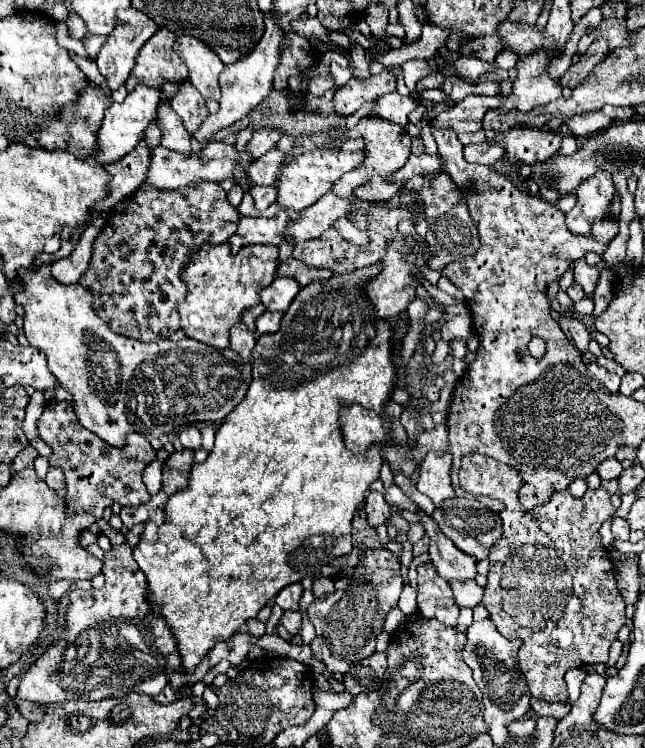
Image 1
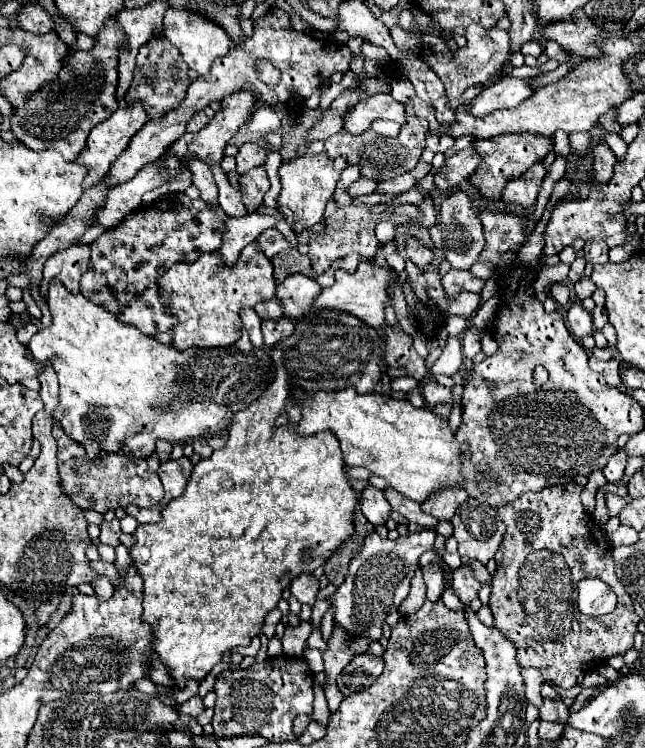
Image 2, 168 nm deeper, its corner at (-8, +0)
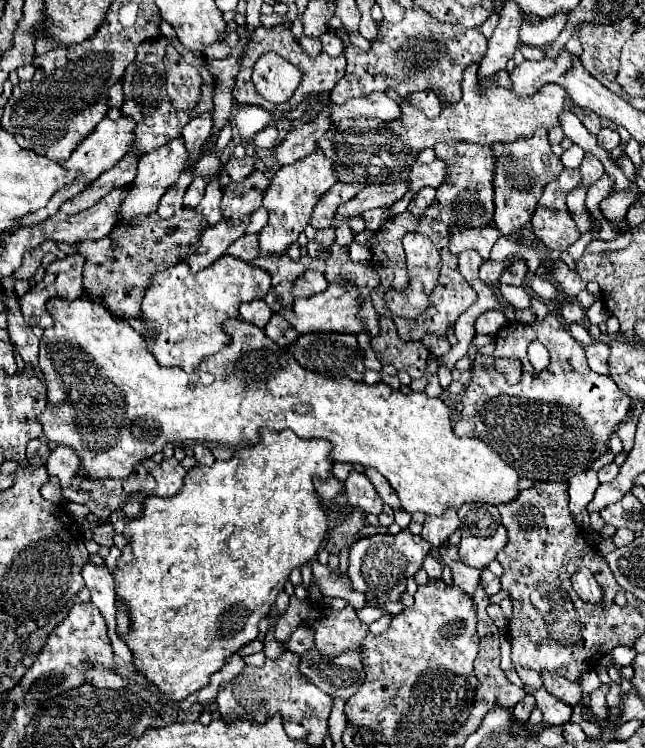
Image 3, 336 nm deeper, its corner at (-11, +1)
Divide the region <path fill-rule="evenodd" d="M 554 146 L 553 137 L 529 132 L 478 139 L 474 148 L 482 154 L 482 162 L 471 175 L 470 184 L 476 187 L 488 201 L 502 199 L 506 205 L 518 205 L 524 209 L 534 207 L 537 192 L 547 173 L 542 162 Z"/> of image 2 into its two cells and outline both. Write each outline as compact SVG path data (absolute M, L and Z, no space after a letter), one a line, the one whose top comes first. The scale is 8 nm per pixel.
M529 132L504 134L488 139L478 139L474 148L482 154L481 165L470 177L470 184L476 187L488 201L502 199L503 187L517 177L521 177L531 166L542 163L554 149L555 140L551 136L534 135Z
M542 163L531 166L521 177L517 177L503 187L502 202L506 205L518 205L524 209L534 207L537 192L546 173Z

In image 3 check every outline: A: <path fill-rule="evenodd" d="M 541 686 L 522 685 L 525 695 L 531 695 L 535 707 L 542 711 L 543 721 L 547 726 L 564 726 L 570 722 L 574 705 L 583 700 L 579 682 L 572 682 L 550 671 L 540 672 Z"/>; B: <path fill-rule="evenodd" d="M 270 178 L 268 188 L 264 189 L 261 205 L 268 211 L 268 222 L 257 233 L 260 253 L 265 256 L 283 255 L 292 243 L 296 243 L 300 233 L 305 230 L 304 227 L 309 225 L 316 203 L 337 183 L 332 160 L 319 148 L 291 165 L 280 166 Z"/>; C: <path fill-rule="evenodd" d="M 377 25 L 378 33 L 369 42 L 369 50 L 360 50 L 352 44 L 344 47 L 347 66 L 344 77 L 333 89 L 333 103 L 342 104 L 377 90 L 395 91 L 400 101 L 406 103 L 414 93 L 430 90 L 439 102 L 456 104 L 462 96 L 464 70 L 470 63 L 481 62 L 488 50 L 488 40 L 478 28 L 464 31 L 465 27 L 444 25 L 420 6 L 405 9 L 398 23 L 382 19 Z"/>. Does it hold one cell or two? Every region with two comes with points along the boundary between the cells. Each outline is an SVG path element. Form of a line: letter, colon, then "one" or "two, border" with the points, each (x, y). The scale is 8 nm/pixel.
A: two, border (541, 684), (556, 697), (572, 706)
B: one
C: one

